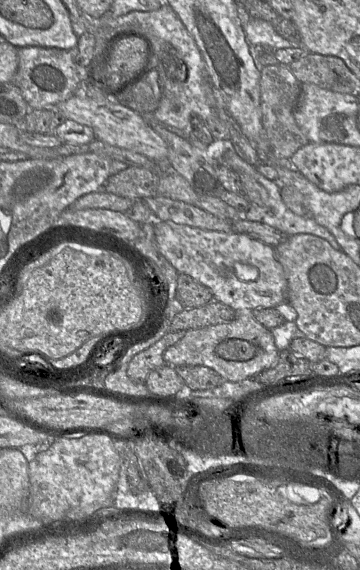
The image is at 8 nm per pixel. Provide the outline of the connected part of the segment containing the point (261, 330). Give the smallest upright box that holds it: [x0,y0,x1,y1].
[165,311,279,382]

